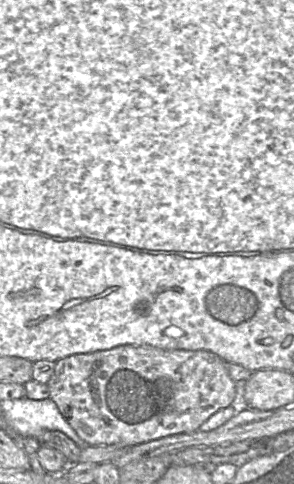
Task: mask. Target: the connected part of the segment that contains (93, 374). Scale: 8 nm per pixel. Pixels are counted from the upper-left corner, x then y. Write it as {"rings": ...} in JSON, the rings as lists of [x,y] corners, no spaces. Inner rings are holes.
{"rings":[[[121,345],[60,359],[47,386],[49,398],[89,446],[132,447],[172,435],[195,432],[217,411],[237,404],[238,399],[242,401],[242,385],[230,377],[226,362],[218,355],[205,350],[165,350],[153,346]]]}

